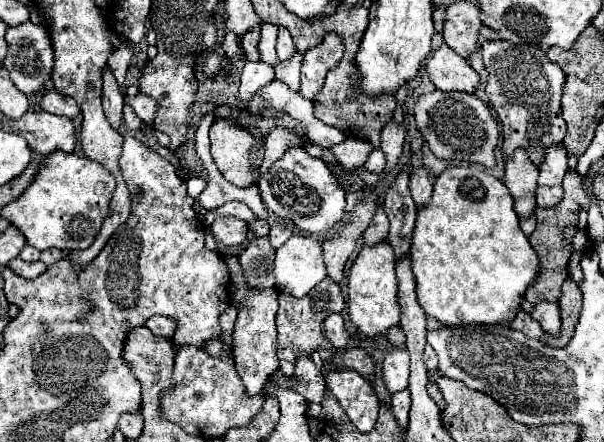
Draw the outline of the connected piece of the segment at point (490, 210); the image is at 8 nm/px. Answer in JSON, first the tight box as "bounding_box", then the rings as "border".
{"bounding_box":[410,166,540,326],"border":[[[452,166],[436,178],[430,206],[418,210],[410,246],[418,304],[426,316],[436,318],[442,326],[494,326],[514,320],[528,286],[536,282],[540,274],[540,258],[520,230],[512,206],[514,200],[508,188],[484,172],[482,166]]]}

